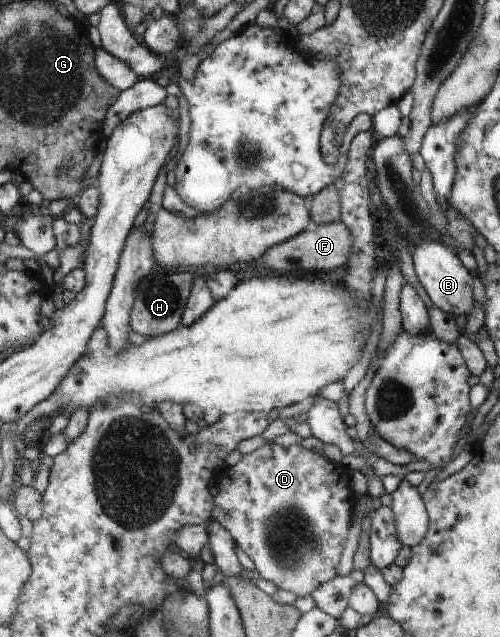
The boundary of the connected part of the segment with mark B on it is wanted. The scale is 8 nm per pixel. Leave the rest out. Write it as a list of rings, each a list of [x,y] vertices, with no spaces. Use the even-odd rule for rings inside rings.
[[[422,239],[419,243],[414,244],[411,252],[418,280],[432,300],[434,307],[451,314],[454,318],[458,316],[466,316],[467,318],[468,312],[474,306],[474,298],[472,298],[474,278],[462,266],[462,262],[456,258],[454,251],[442,246],[442,244]]]

